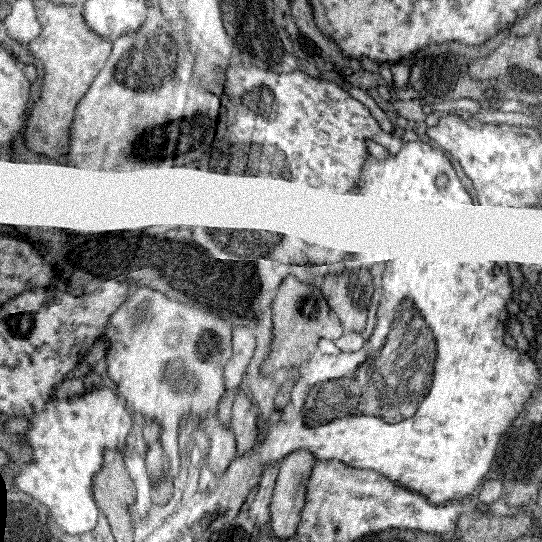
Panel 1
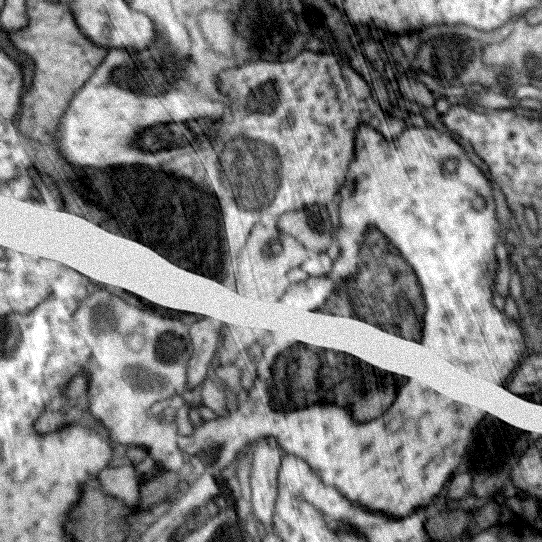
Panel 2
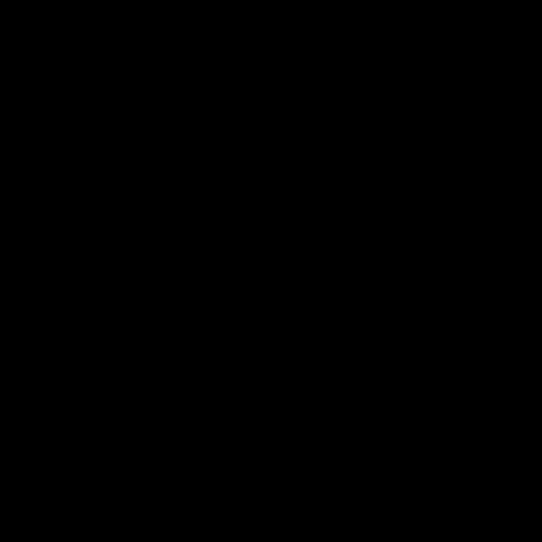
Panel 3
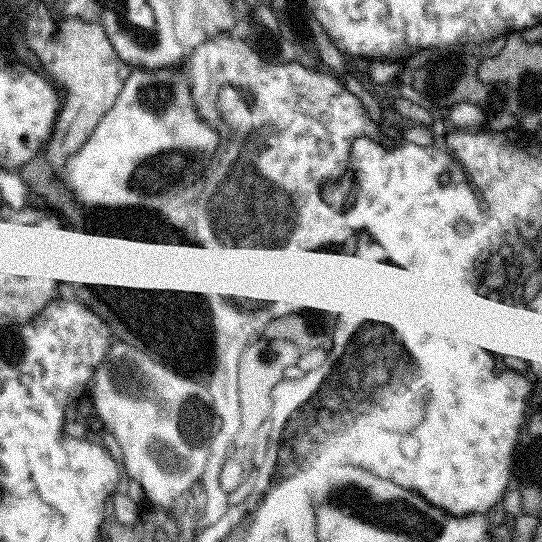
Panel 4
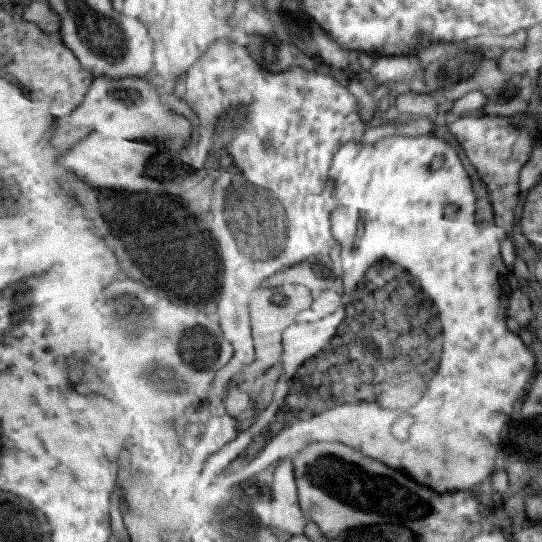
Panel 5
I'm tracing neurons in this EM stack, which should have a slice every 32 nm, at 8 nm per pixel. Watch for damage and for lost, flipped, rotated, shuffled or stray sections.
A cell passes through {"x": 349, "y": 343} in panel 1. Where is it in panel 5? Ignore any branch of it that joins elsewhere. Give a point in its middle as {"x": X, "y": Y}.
{"x": 327, "y": 302}

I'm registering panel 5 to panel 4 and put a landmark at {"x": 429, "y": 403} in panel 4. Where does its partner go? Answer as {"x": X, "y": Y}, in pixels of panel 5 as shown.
{"x": 432, "y": 380}

